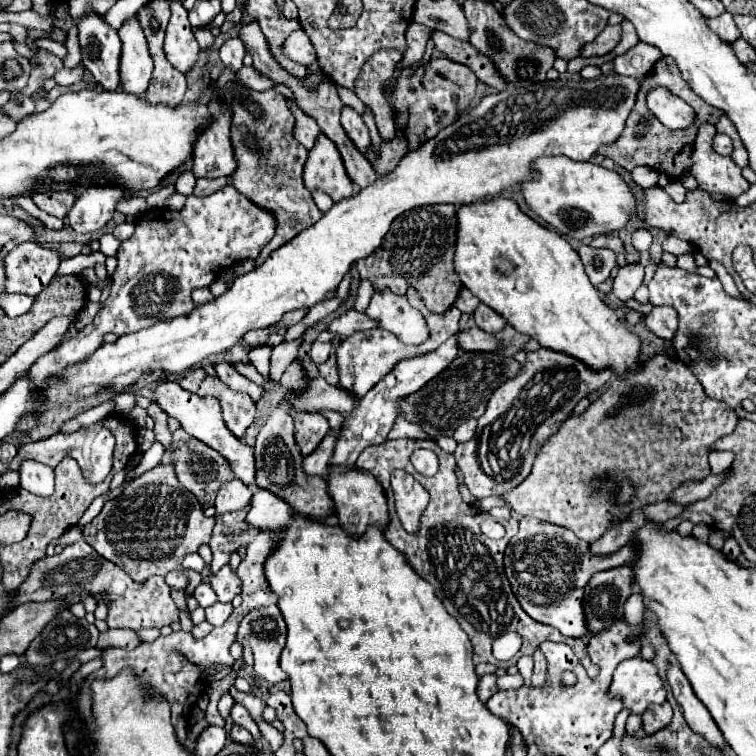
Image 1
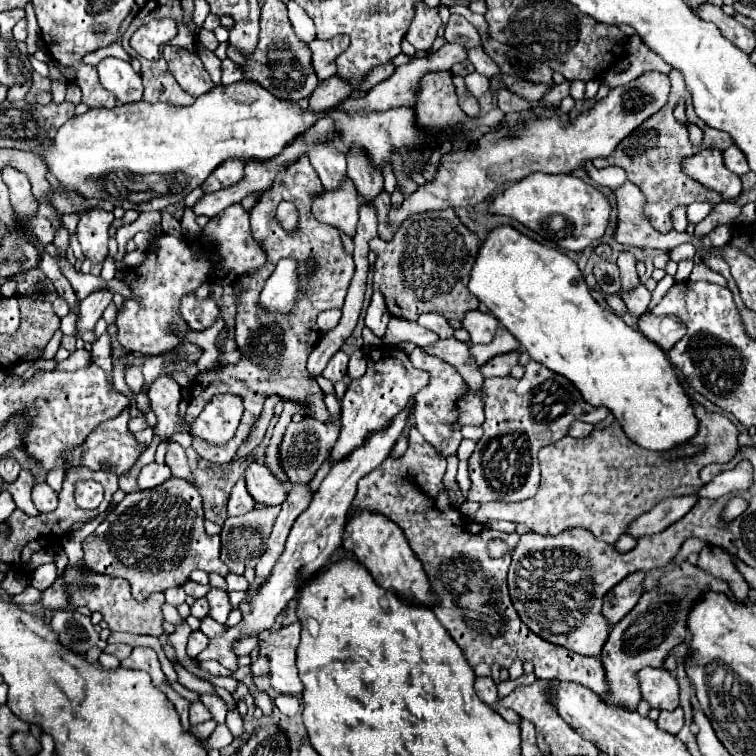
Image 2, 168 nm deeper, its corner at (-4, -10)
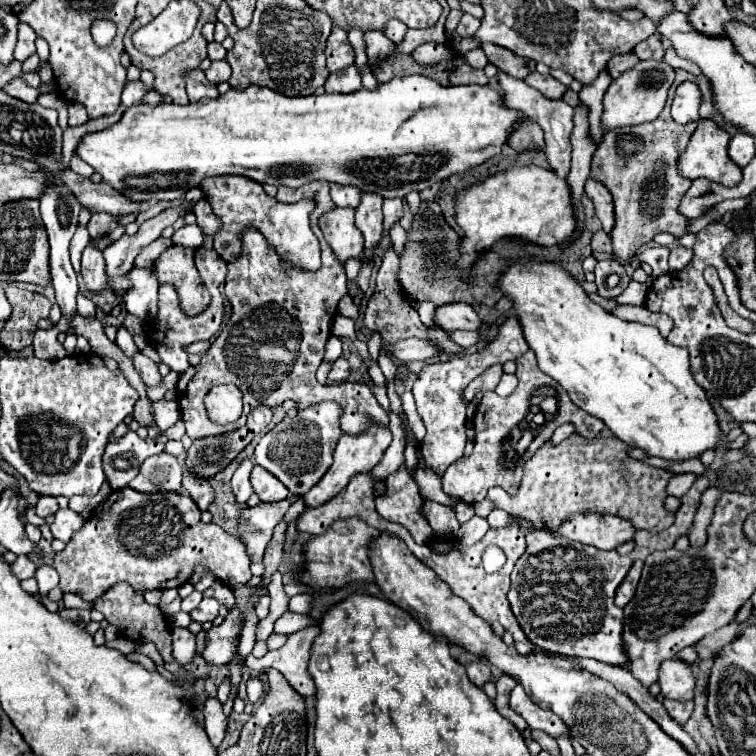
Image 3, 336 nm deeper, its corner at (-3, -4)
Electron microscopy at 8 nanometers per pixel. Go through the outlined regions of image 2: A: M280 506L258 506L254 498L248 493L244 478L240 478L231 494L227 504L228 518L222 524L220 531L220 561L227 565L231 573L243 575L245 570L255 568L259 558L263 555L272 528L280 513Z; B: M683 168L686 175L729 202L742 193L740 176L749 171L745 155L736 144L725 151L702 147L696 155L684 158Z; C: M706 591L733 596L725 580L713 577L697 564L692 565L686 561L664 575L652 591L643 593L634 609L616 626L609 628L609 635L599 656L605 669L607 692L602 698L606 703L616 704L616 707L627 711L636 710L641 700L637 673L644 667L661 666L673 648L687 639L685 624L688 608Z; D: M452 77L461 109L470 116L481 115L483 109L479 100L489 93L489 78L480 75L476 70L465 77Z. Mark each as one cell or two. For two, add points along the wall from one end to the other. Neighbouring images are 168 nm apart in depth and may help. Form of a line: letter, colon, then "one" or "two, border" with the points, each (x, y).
A: two, border (258, 506), (243, 514), (228, 517)
B: two, border (721, 151), (723, 164), (739, 176)
C: one
D: two, border (463, 77), (465, 87), (478, 100)

